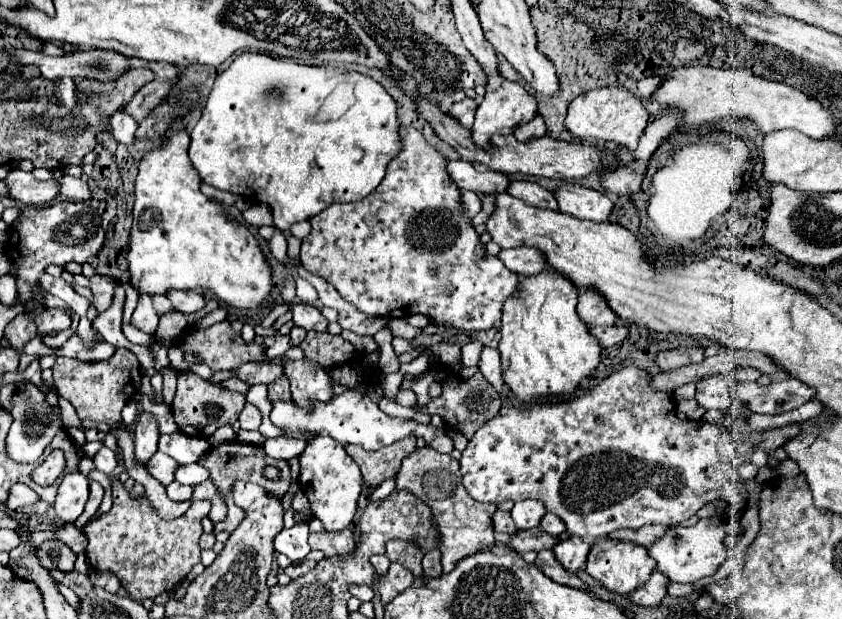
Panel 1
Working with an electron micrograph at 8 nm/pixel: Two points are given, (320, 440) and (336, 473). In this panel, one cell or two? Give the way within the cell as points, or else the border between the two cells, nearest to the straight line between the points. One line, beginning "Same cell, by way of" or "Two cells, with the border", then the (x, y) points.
Same cell, by way of (325, 458)

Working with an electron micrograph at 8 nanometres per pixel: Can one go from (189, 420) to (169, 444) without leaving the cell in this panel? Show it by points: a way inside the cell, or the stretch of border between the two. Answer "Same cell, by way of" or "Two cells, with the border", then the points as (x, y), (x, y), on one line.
Two cells, with the border (180, 430), (183, 431), (183, 433), (186, 433), (187, 435), (192, 435), (193, 437), (203, 437), (203, 439), (209, 440)

